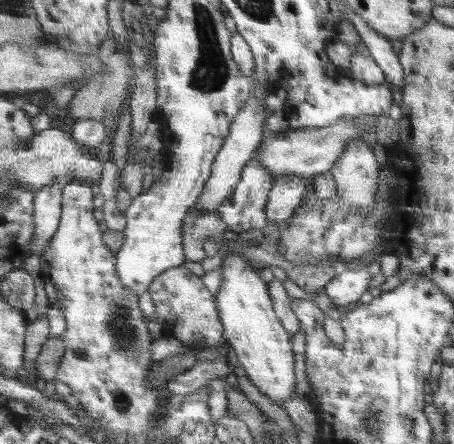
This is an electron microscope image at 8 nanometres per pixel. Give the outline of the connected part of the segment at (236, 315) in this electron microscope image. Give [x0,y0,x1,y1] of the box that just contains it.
[217,254,295,407]

